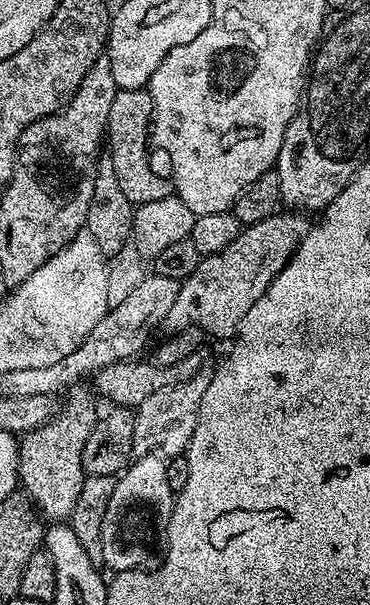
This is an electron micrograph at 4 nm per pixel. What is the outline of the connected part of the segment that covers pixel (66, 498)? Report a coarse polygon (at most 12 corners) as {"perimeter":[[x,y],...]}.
{"perimeter":[[90,388],[19,439],[20,486],[49,521],[68,520],[99,418]]}

